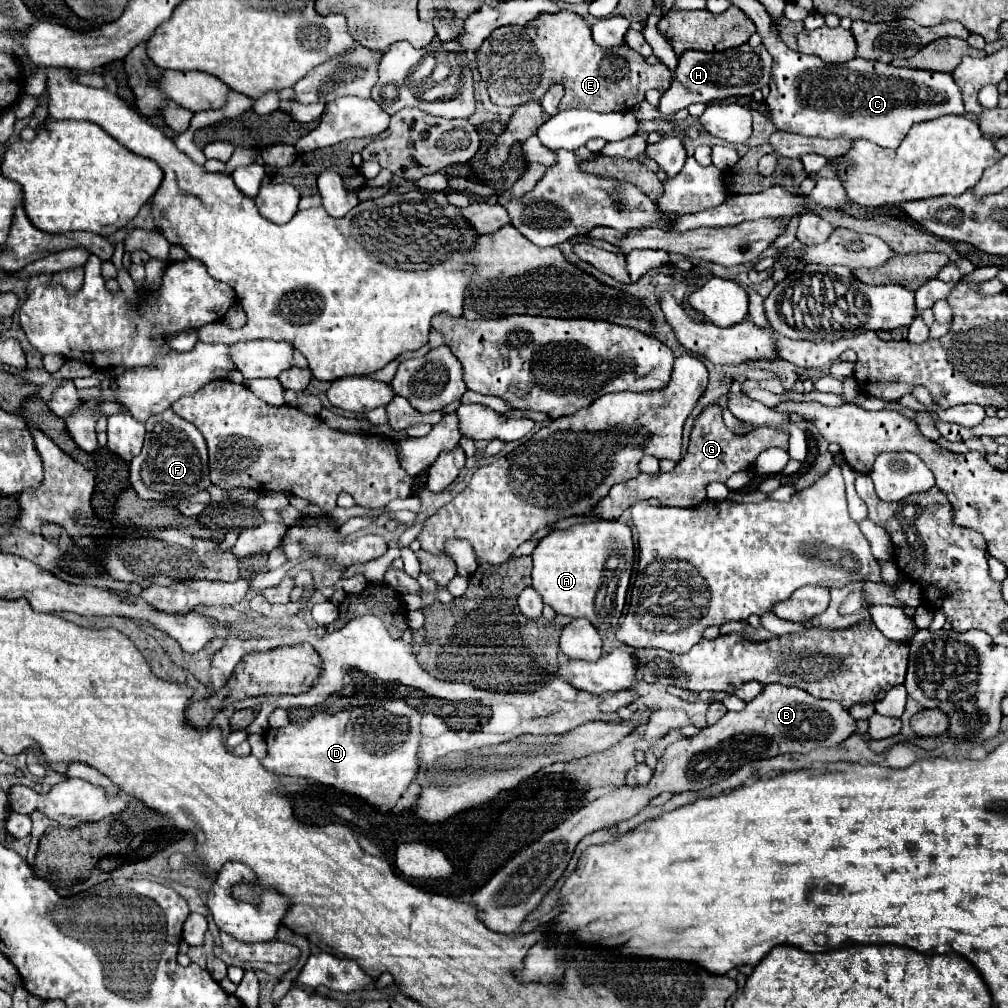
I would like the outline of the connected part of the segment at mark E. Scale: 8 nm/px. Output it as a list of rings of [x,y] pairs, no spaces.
[[[572,11],[540,13],[540,17],[532,19],[524,27],[508,25],[494,29],[476,51],[476,67],[494,105],[516,107],[534,101],[540,99],[550,85],[560,83],[564,85],[560,111],[630,111],[634,105],[644,101],[648,89],[666,91],[672,79],[670,71],[664,69],[662,63],[648,65],[644,57],[628,45],[610,49],[598,47],[590,37],[590,25]]]

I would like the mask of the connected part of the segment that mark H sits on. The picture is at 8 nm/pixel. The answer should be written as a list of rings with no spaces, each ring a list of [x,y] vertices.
[[[742,45],[730,51],[720,53],[702,53],[702,51],[686,51],[680,55],[680,63],[676,67],[674,81],[670,89],[662,95],[658,109],[664,115],[672,115],[678,109],[684,109],[692,103],[714,103],[734,95],[752,95],[756,89],[762,89],[770,81],[772,55],[764,45],[752,49],[750,45]]]

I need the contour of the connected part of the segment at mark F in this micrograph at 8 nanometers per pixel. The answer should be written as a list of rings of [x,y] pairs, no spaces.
[[[172,409],[150,417],[146,423],[146,441],[142,453],[130,461],[130,483],[142,499],[188,499],[198,491],[210,489],[208,451],[202,433]]]

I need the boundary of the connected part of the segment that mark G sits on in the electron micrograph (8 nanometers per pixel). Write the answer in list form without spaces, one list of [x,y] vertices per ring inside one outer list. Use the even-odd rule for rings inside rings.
[[[714,403],[708,405],[694,421],[692,433],[690,433],[690,445],[686,455],[676,463],[676,469],[670,473],[640,473],[636,479],[626,481],[622,485],[616,485],[596,509],[592,509],[592,515],[598,519],[618,519],[624,509],[644,501],[644,499],[658,499],[662,505],[672,507],[694,507],[696,503],[702,503],[706,499],[706,485],[712,481],[726,483],[726,479],[736,471],[746,471],[752,467],[754,459],[770,449],[770,447],[782,447],[788,449],[788,433],[786,431],[774,431],[770,427],[758,427],[756,431],[748,435],[736,435],[732,433],[722,419],[722,409]]]

